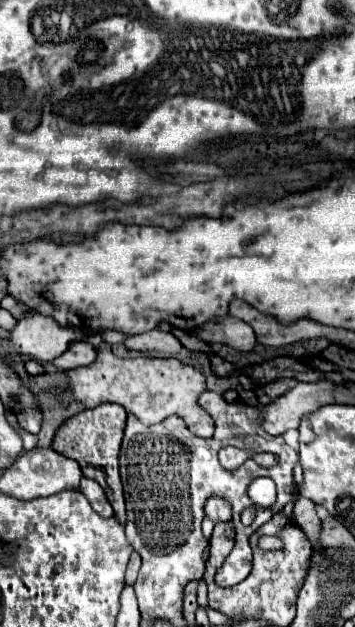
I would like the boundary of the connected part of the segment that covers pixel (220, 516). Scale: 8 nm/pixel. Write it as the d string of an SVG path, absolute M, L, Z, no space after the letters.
M212 497L212 499L208 499L208 503L206 503L206 517L208 517L214 525L218 525L218 523L228 523L228 521L232 521L230 505L228 505L224 499Z

